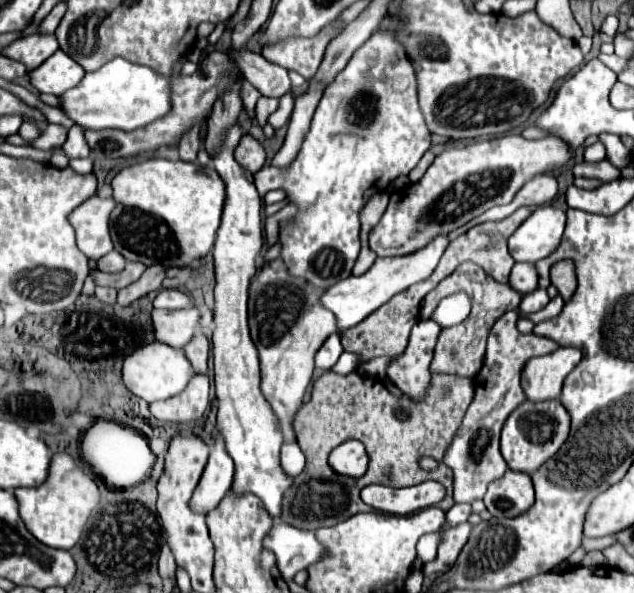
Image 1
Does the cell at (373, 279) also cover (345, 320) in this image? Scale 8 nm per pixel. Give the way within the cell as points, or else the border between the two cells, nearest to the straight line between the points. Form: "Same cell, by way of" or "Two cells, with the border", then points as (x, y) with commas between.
Same cell, by way of (360, 300)

